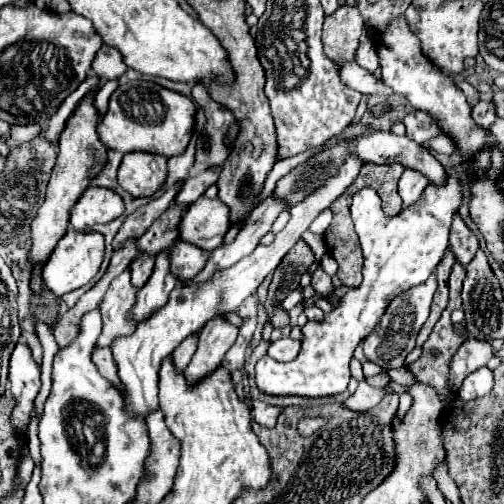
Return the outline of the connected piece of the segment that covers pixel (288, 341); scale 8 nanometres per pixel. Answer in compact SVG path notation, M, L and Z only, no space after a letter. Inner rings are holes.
M282 338L282 340L272 342L268 354L270 354L270 358L274 358L278 362L290 362L298 356L298 350L300 350L300 342L292 340L292 338Z

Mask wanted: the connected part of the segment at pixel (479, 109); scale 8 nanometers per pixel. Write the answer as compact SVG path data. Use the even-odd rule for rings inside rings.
M480 100L476 106L474 106L474 120L484 126L484 128L490 128L490 124L496 122L496 106L494 102L486 102L486 100Z

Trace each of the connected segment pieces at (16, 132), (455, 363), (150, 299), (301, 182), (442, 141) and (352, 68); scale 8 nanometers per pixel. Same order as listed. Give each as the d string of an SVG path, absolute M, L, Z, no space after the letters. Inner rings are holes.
M12 126L10 134L8 134L7 145L10 149L16 148L20 144L32 140L40 130L42 130L42 126Z
M474 338L466 340L450 360L450 388L456 392L462 380L476 368L486 366L492 356L494 356L494 350L490 342L482 342Z
M164 250L156 256L156 266L150 280L146 282L142 292L138 292L138 300L130 310L130 320L134 320L136 324L142 324L150 316L154 316L154 312L158 312L158 308L166 304L168 294L174 290L174 286L176 286L176 280L168 270L166 250Z
M342 142L340 146L310 158L306 164L296 166L288 176L284 176L276 184L274 194L278 198L284 198L290 206L298 204L302 198L306 198L310 192L314 192L318 186L322 186L326 178L336 174L346 152L348 152L346 142Z
M438 134L438 136L432 138L430 142L426 142L424 146L430 148L432 152L442 152L442 154L452 154L452 152L454 152L452 140L450 140L448 136L444 136L444 134Z
M340 64L340 78L348 88L358 90L362 94L384 94L386 98L394 94L386 84L376 80L374 74L370 74L358 64Z

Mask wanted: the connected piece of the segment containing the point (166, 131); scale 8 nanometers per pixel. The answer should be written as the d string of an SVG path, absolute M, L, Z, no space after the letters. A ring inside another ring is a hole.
M132 80L118 86L110 96L108 112L98 122L98 136L106 148L122 154L150 152L170 158L186 150L192 136L194 114L196 106L190 98L148 80Z

